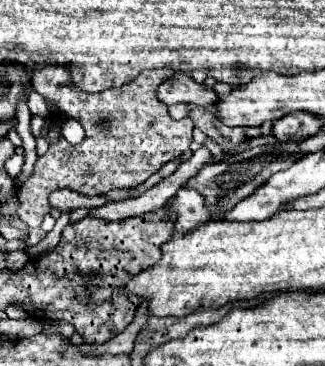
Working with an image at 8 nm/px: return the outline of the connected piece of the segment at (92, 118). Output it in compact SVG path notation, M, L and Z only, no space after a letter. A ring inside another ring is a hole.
M45 66L45 70L39 70L37 74L31 74L31 86L33 90L37 90L45 100L49 100L59 112L61 116L69 116L75 118L87 132L85 140L79 146L71 146L63 136L59 138L57 144L49 146L47 154L37 158L35 162L35 172L31 174L29 180L25 180L19 186L17 198L19 198L19 210L17 216L29 226L29 228L39 228L43 222L43 216L49 214L51 206L49 206L49 194L53 190L59 188L69 188L73 192L79 194L87 194L87 196L97 196L97 194L107 194L109 190L117 190L117 188L137 188L139 184L143 184L151 174L155 174L163 164L167 164L169 160L179 158L183 152L189 150L191 144L191 134L193 134L193 120L191 118L183 118L183 120L173 120L167 112L167 104L157 100L157 86L167 80L173 74L173 70L163 68L163 70L145 70L141 72L133 82L121 86L121 88L109 88L105 92L99 94L89 94L83 90L77 90L77 86L73 86L69 74L65 74L65 70L61 70L59 66ZM101 120L109 122L109 128L103 130L99 126Z

